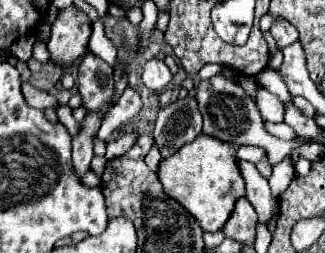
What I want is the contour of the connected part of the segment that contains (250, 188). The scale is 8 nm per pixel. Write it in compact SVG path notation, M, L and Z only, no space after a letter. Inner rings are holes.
M241 160L239 162L241 176L245 180L245 196L253 204L261 222L267 222L275 210L275 198L271 196L269 182L257 172L255 164Z

